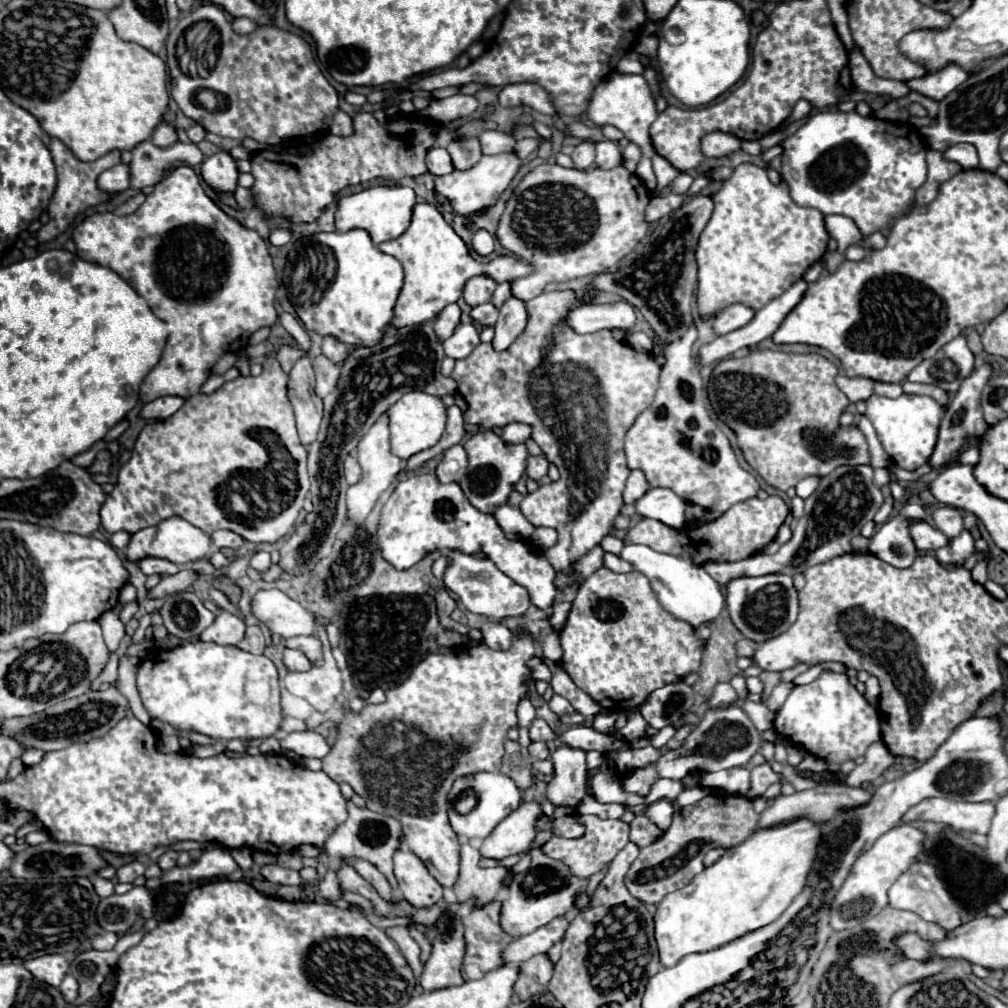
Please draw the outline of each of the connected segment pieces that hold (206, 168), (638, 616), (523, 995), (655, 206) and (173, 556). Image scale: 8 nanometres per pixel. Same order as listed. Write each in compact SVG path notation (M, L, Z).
M216 152L202 162L202 178L218 192L234 192L238 186L238 170L230 152Z
M600 568L590 574L578 588L578 594L572 602L572 610L562 628L562 658L560 666L574 680L574 684L590 694L602 708L624 712L638 708L656 688L682 680L686 674L700 668L700 658L704 644L698 640L696 630L668 616L658 604L656 594L650 588L650 582L644 574L632 570L626 574L616 574L612 570Z
M538 954L520 964L520 976L514 986L520 1000L528 1000L532 994L542 994L552 978L554 964L548 954Z
M664 194L664 196L650 196L648 202L648 212L646 212L646 220L648 222L658 222L660 218L672 214L684 200L686 196L678 196L678 194Z
M170 516L168 520L162 520L156 526L142 528L140 532L136 532L130 538L130 544L126 548L126 556L132 562L138 562L146 556L156 556L156 558L170 560L174 564L190 564L194 560L200 560L200 558L208 556L210 552L212 552L212 538L206 532L202 532L200 528L192 526L188 520L180 518L180 516Z

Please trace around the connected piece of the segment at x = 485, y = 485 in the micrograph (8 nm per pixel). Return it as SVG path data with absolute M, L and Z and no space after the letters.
M480 430L478 434L464 440L462 444L464 444L464 450L468 452L468 472L460 480L460 488L474 508L478 508L480 512L492 514L498 506L508 502L510 492L514 490L516 482L522 478L526 470L526 460L528 460L526 446L524 444L508 446L492 430Z

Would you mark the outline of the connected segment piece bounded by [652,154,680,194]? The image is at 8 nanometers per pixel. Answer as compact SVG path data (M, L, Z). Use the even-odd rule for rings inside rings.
M654 156L652 158L652 166L654 166L654 172L656 172L656 178L658 178L658 188L654 190L654 194L660 194L660 190L664 186L668 186L680 172L676 168L672 168L672 164L668 164L668 160L664 160L662 156Z

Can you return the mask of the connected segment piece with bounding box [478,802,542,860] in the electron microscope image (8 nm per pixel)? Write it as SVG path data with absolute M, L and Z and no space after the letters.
M522 802L518 810L506 816L492 834L480 844L478 852L482 858L502 860L512 854L522 854L532 844L536 832L536 820L542 816L538 802Z

